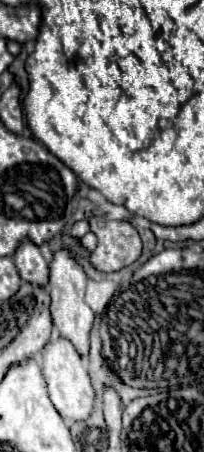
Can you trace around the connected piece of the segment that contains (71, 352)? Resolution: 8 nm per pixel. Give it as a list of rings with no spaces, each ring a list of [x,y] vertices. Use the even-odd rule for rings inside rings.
[[[58,337],[56,341],[50,341],[44,347],[44,351],[42,351],[42,375],[48,383],[50,399],[64,419],[84,421],[90,417],[92,403],[94,403],[94,389],[92,389],[88,369],[84,365],[80,353],[76,351],[76,347],[72,347],[72,343],[68,343],[68,339]]]

